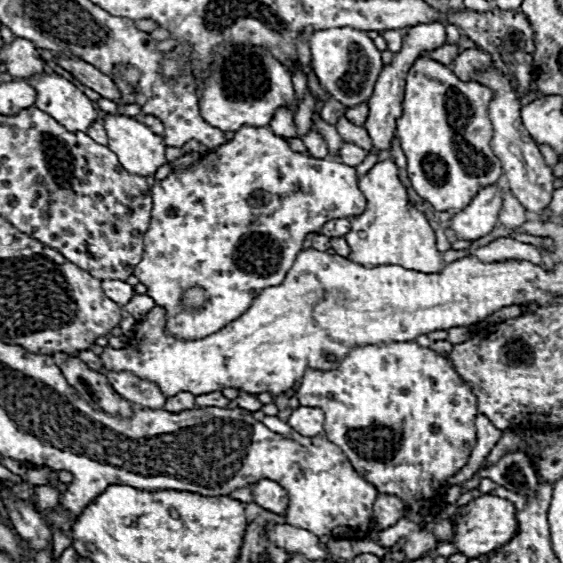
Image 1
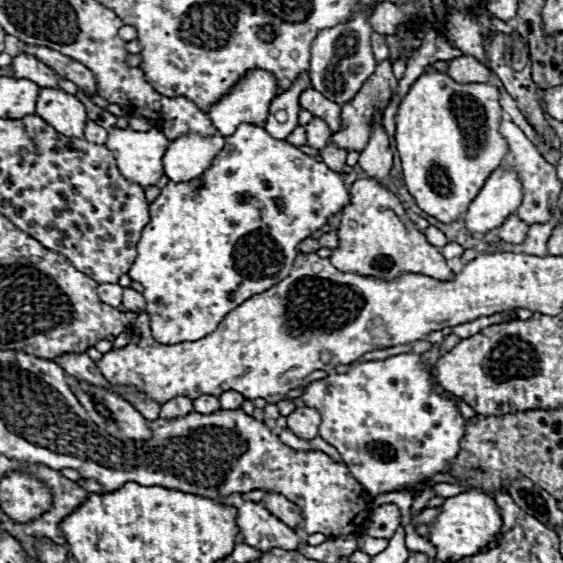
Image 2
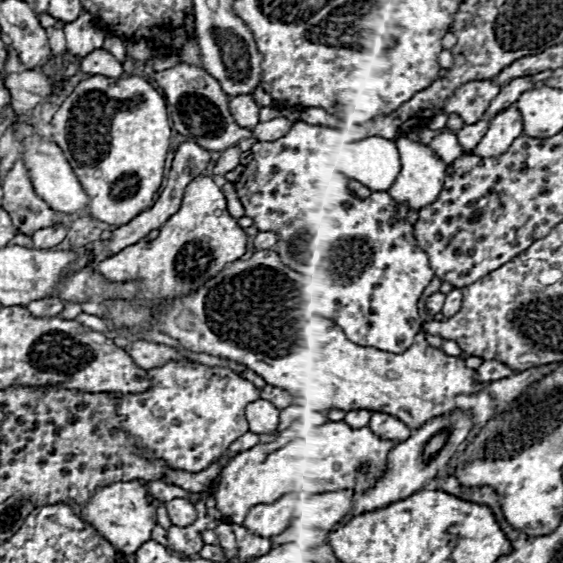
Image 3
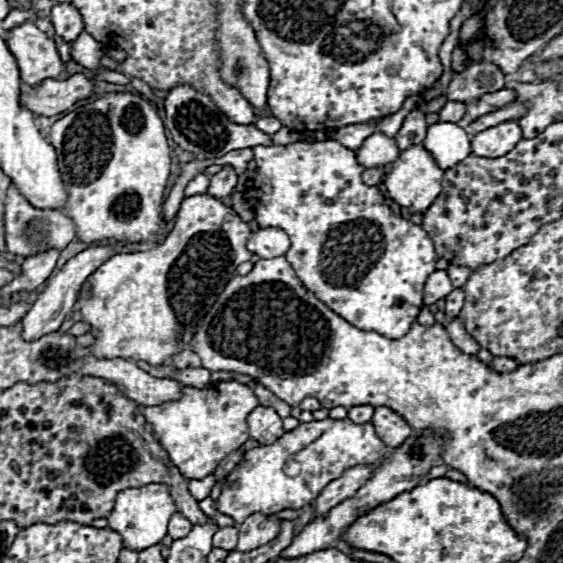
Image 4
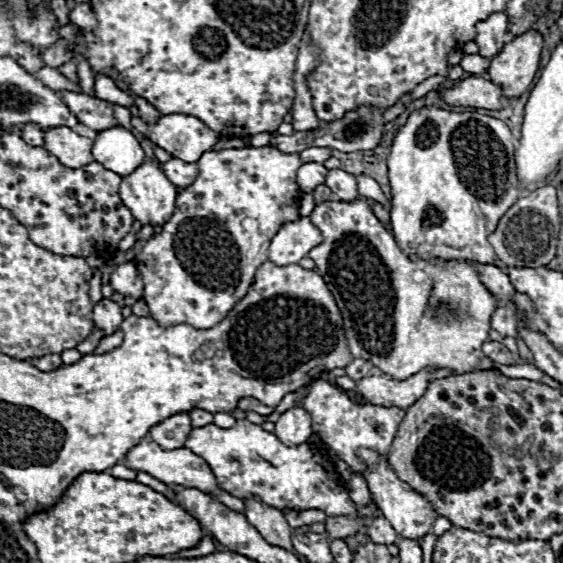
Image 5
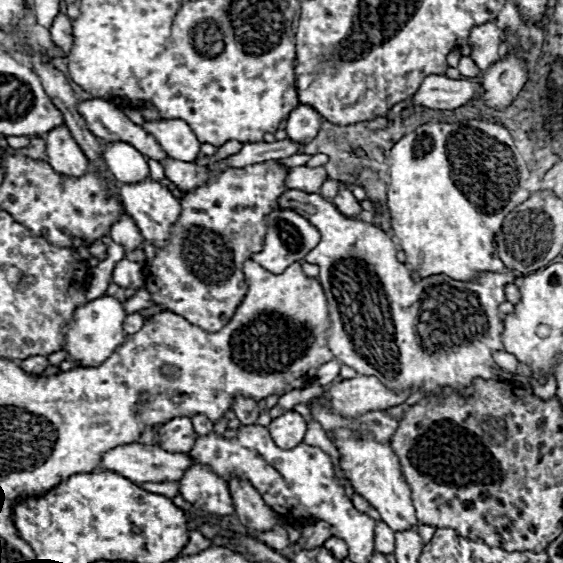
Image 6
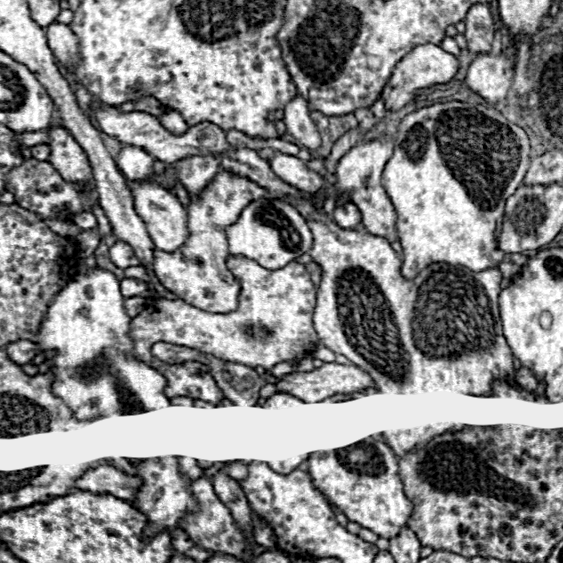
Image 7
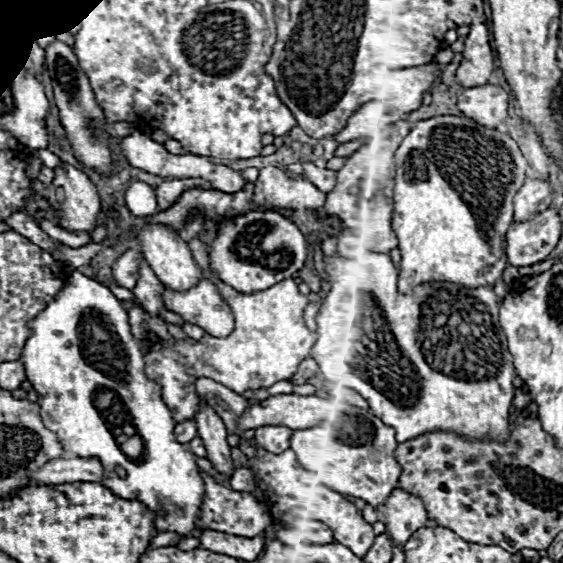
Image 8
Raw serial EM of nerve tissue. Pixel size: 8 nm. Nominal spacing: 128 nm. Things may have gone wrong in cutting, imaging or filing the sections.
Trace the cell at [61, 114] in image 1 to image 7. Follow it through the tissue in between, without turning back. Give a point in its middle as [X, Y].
[66, 156]

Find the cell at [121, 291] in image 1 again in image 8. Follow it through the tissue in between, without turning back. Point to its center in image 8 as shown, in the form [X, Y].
[81, 359]

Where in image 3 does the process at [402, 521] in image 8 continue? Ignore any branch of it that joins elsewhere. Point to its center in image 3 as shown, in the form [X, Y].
[151, 562]

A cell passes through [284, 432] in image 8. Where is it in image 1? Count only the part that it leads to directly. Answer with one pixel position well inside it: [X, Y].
[309, 422]

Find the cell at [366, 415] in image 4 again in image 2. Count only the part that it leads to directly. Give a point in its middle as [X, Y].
[203, 405]

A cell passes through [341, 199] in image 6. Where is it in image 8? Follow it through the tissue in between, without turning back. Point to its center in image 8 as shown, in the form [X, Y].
[349, 247]

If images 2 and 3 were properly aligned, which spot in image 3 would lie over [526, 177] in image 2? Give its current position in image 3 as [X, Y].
[37, 169]

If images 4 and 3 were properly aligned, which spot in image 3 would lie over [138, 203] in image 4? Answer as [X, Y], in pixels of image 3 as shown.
[139, 195]

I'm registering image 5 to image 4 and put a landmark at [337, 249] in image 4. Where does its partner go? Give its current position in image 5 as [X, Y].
[225, 249]

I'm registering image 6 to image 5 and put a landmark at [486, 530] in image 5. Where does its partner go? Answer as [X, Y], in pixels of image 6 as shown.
[486, 530]

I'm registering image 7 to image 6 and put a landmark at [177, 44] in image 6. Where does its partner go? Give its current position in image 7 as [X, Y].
[176, 25]

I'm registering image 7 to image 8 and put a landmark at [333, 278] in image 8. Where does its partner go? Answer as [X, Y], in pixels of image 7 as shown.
[333, 265]

